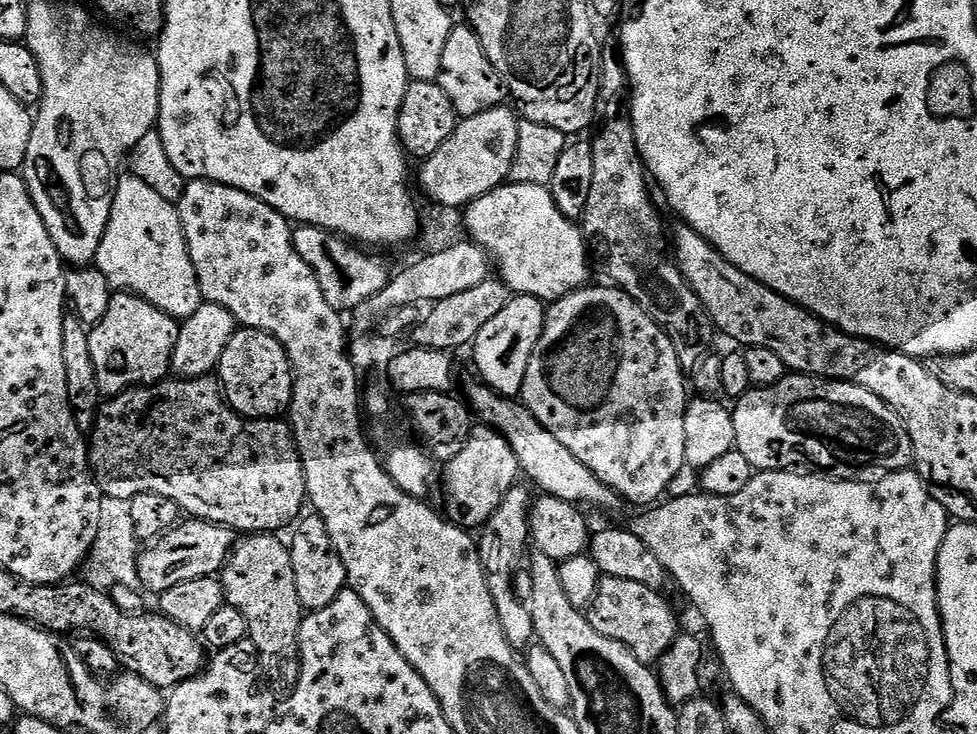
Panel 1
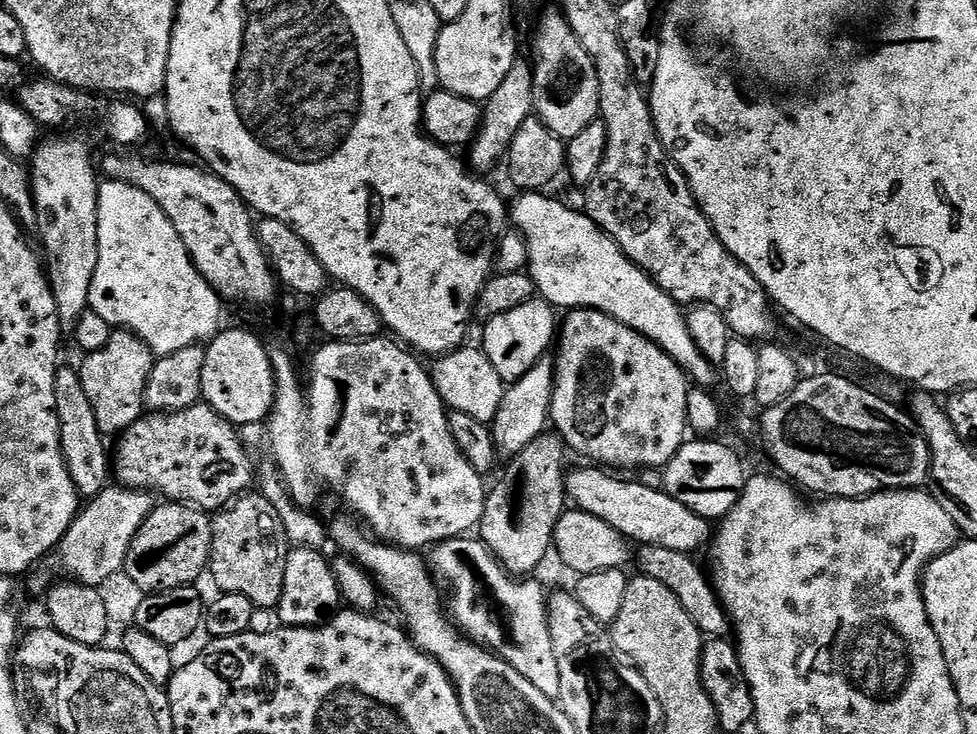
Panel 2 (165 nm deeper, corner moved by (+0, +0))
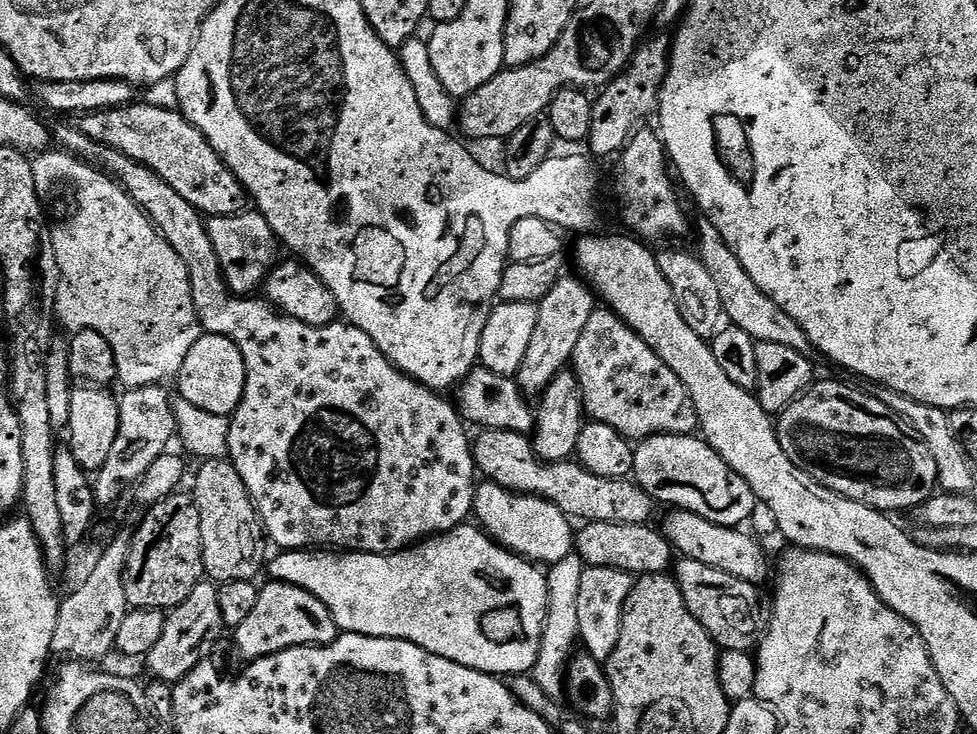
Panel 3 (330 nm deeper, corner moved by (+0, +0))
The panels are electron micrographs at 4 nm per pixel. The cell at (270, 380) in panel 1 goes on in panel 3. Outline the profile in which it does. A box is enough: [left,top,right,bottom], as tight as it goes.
[179,334,246,417]

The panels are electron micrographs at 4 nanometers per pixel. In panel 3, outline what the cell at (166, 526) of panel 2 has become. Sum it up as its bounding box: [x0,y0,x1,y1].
[124,494,205,610]

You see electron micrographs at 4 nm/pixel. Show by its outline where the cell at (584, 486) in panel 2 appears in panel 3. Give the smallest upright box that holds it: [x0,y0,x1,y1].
[662,510,768,585]

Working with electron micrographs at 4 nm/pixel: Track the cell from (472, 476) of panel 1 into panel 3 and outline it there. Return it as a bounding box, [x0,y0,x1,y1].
[514,276,598,397]

